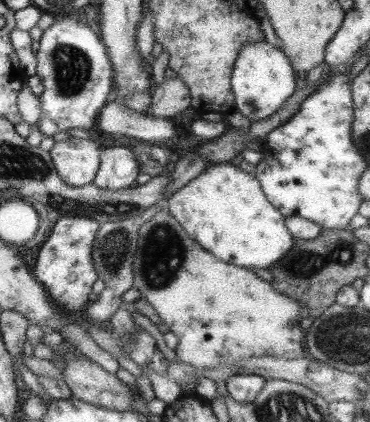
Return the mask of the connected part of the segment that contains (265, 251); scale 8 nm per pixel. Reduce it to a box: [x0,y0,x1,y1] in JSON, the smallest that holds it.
[167,162,297,270]

